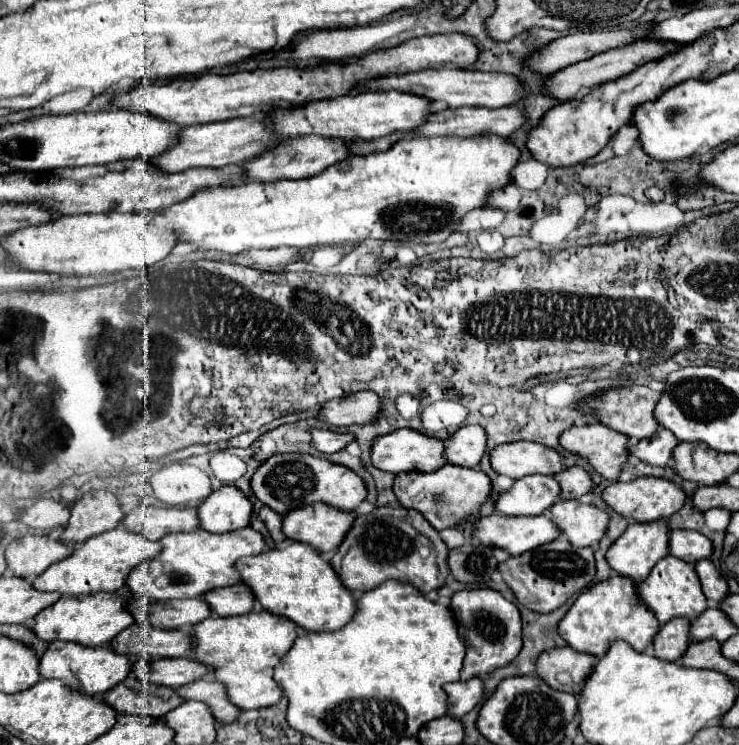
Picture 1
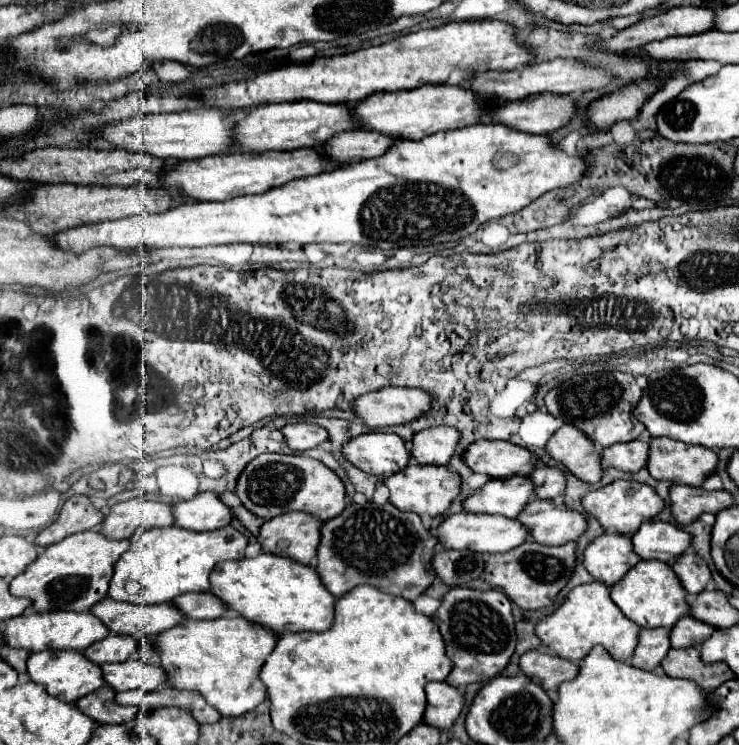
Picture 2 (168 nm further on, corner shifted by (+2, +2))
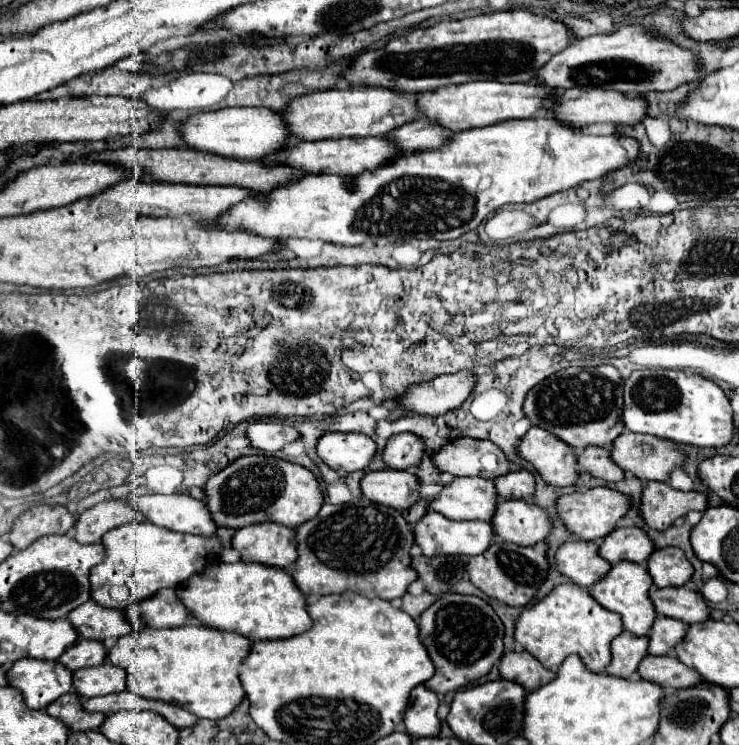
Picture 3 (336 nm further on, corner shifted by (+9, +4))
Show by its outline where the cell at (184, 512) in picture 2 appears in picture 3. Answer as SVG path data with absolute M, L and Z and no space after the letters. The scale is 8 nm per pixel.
M132 495L130 503L154 525L178 533L214 535L216 523L208 513L206 501L190 495Z

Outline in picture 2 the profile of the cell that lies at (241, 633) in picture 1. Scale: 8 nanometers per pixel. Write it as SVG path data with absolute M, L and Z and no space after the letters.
M227 615L211 621L181 621L173 629L153 637L153 649L159 655L159 665L167 673L167 685L173 689L199 691L221 717L237 717L255 709L265 699L265 689L257 671L265 657L273 651L277 639L261 625L249 625L237 615Z

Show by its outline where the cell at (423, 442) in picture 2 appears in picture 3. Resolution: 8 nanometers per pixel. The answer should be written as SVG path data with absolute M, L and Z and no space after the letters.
M398 433L388 439L384 449L384 461L392 469L414 469L420 465L426 451L426 443L422 437L414 433Z

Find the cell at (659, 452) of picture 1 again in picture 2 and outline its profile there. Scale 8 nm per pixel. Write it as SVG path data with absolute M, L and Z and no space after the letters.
M629 441L605 447L601 451L601 457L623 473L637 473L639 469L645 467L647 453L649 453L649 443Z

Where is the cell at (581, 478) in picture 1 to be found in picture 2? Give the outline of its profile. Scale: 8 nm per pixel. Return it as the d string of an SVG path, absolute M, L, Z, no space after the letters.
M537 467L529 479L535 485L535 495L539 499L555 499L565 493L565 475L555 467Z

